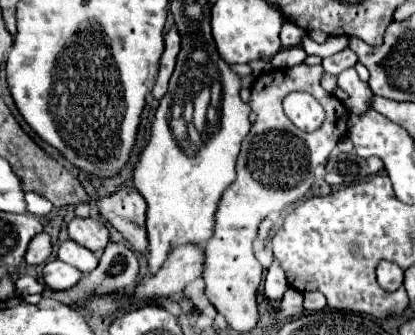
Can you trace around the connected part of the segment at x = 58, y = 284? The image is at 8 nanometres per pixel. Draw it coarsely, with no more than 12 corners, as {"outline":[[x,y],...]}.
{"outline":[[61,260],[43,266],[49,290],[69,290],[81,272]]}

